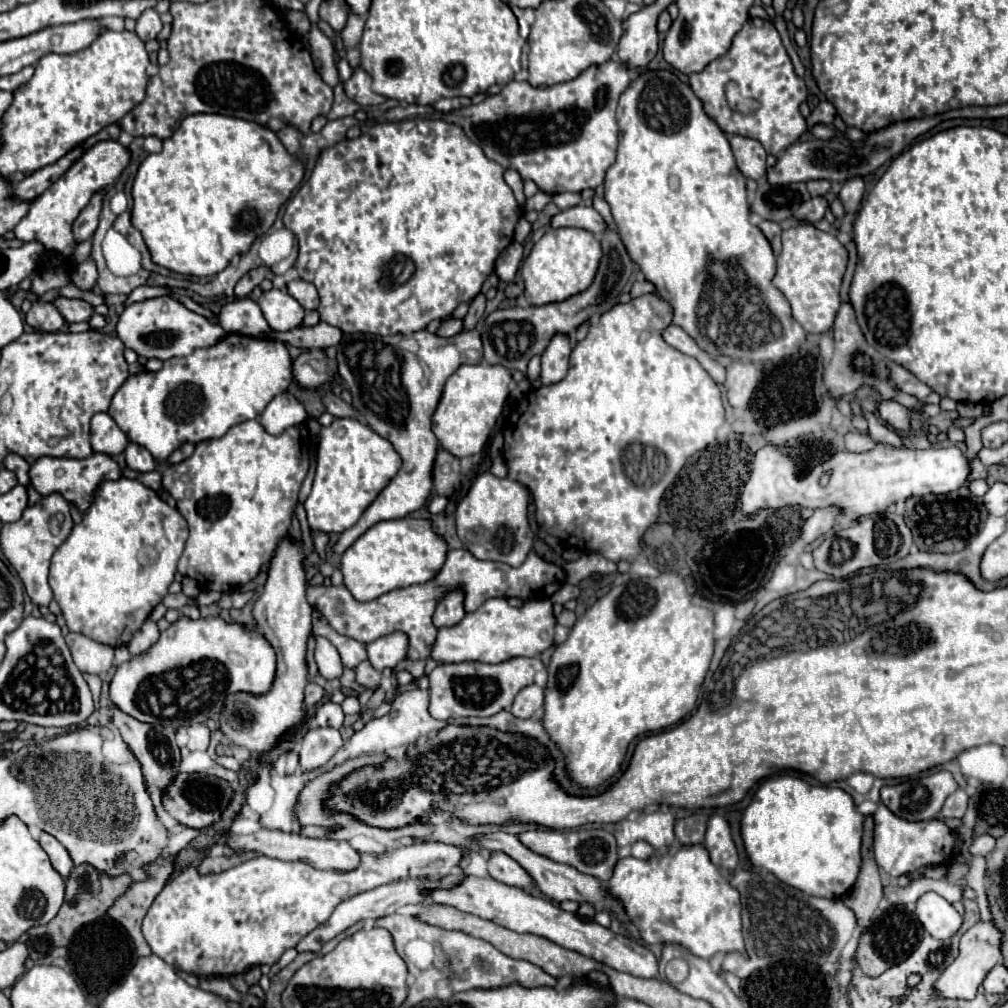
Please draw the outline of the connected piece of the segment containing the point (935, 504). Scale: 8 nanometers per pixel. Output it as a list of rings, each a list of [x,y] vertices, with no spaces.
[[[960,487],[958,491],[950,491],[944,495],[926,495],[926,497],[912,497],[906,501],[906,525],[914,535],[914,543],[920,551],[934,551],[934,553],[950,553],[962,551],[966,545],[976,537],[978,527],[986,525],[988,511],[982,505],[980,497],[974,497],[968,487]]]

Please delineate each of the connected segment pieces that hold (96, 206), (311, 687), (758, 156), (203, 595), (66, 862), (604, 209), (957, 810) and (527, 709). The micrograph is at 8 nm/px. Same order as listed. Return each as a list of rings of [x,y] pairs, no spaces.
[[[106,191],[94,193],[90,203],[82,209],[80,217],[74,223],[74,237],[76,237],[76,241],[84,241],[84,239],[90,239],[94,235],[94,231],[98,227],[98,217],[100,217],[100,211],[102,211],[104,195],[106,195]]]
[[[308,683],[306,685],[306,689],[304,689],[304,705],[306,707],[316,705],[322,697],[324,697],[324,689],[322,687],[318,687],[316,683]]]
[[[732,135],[730,145],[738,163],[738,169],[752,179],[760,179],[766,175],[766,151],[764,147],[750,137]]]
[[[202,591],[195,599],[194,605],[196,606],[208,606],[213,603],[217,603],[221,598],[221,593],[216,591]]]
[[[40,831],[40,835],[38,835],[38,843],[48,853],[52,867],[66,879],[66,875],[70,875],[70,871],[74,869],[74,865],[72,865],[72,859],[70,859],[68,851],[62,847],[62,843],[56,841],[52,835],[48,835],[44,831]]]
[[[595,195],[593,197],[593,207],[602,215],[603,219],[606,221],[610,229],[616,229],[616,225],[613,221],[613,217],[610,212],[610,207],[608,203],[603,199],[603,197]]]
[[[958,789],[954,791],[946,801],[944,801],[944,807],[942,807],[942,815],[944,817],[958,817],[962,819],[964,813],[966,813],[966,807],[968,807],[968,795],[964,789]]]
[[[532,683],[516,695],[516,699],[512,703],[512,713],[520,719],[530,719],[534,715],[534,711],[538,707],[542,707],[542,703],[544,703],[544,689],[538,687],[536,683]]]

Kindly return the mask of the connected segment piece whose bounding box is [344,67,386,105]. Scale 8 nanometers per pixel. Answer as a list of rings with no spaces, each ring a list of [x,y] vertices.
[[[354,69],[354,75],[344,83],[344,91],[350,99],[354,99],[360,105],[380,105],[386,101],[386,97],[372,91],[372,79],[364,69]]]

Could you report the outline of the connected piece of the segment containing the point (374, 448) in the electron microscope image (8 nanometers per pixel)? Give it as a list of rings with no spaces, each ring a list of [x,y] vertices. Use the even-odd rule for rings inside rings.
[[[308,419],[306,423],[312,429],[312,433],[320,437],[320,441],[318,441],[316,477],[314,477],[312,491],[310,491],[310,495],[308,495],[306,503],[304,503],[306,513],[308,513],[308,523],[310,523],[310,529],[314,529],[314,531],[342,533],[342,531],[350,529],[360,519],[364,509],[376,499],[376,495],[398,473],[402,461],[400,461],[398,453],[394,451],[394,447],[386,439],[382,439],[372,427],[368,427],[362,421],[356,421],[356,419],[334,419],[332,425],[328,425],[328,427],[320,425],[316,419]]]

